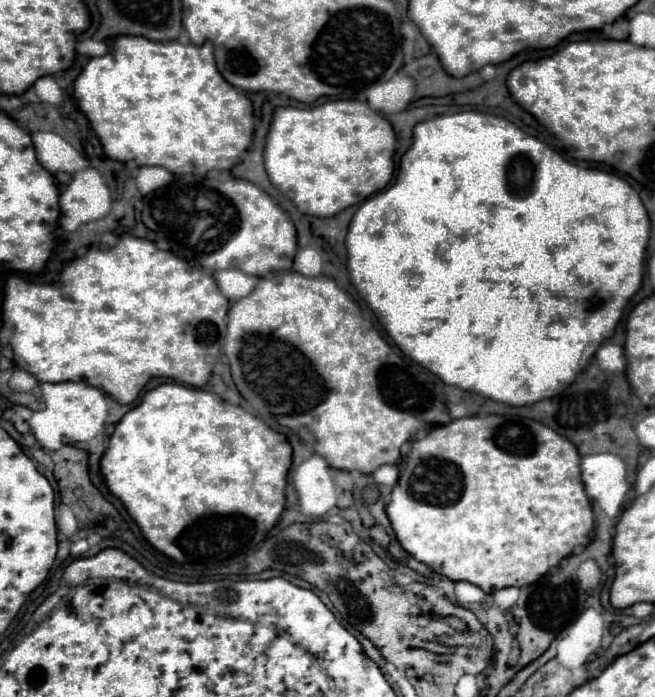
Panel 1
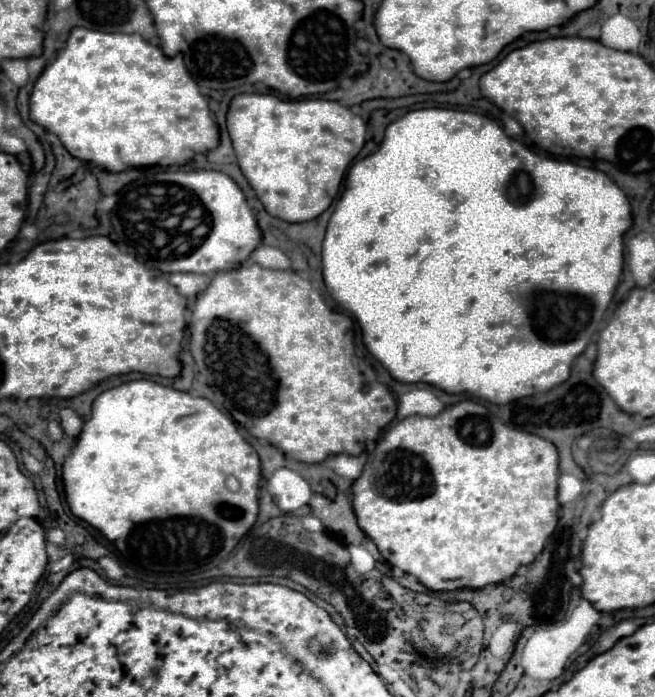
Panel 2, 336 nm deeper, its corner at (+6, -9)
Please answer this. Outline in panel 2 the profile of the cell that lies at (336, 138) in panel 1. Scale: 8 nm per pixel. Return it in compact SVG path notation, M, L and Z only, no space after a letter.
M239 94L233 98L227 114L227 128L233 140L233 148L239 158L239 168L249 180L251 188L263 202L271 216L287 222L307 222L323 214L335 196L339 194L341 182L365 144L367 126L361 116L339 102L305 98L305 100L281 100L273 94Z

